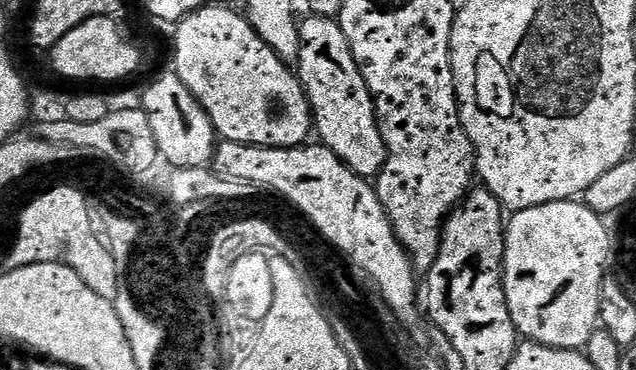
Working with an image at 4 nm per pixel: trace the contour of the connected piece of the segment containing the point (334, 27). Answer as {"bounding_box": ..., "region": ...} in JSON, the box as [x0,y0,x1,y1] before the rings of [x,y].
{"bounding_box":[297,17,387,180],"region":[[[307,17],[300,22],[297,74],[311,102],[318,142],[330,149],[346,167],[353,169],[353,173],[362,179],[374,180],[383,172],[387,146],[381,137],[375,102],[365,85],[365,77],[361,77],[349,41],[335,19]]]}

